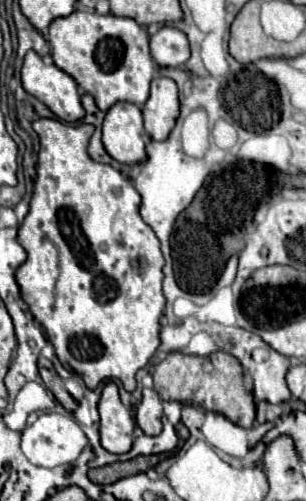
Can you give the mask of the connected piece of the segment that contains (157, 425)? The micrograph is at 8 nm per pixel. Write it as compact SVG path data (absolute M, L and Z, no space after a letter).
M143 389L143 399L135 413L137 427L143 429L145 435L159 435L163 429L163 401L153 389Z

